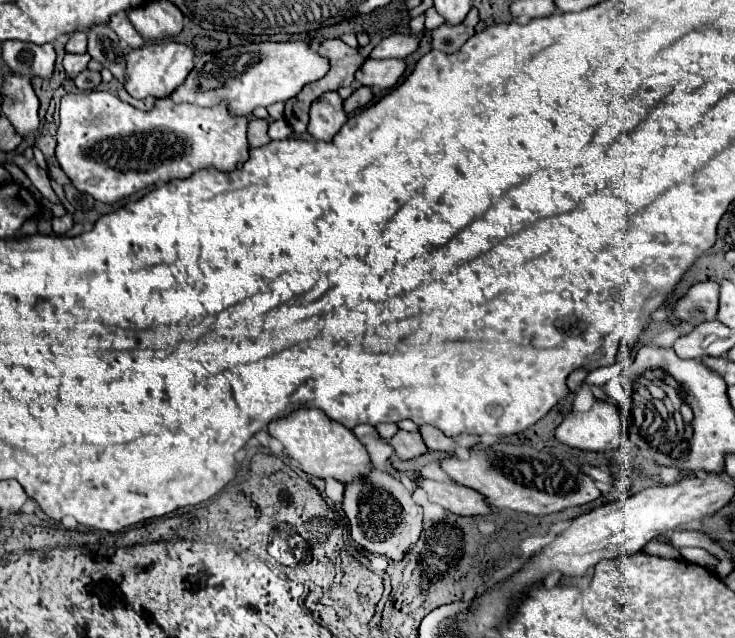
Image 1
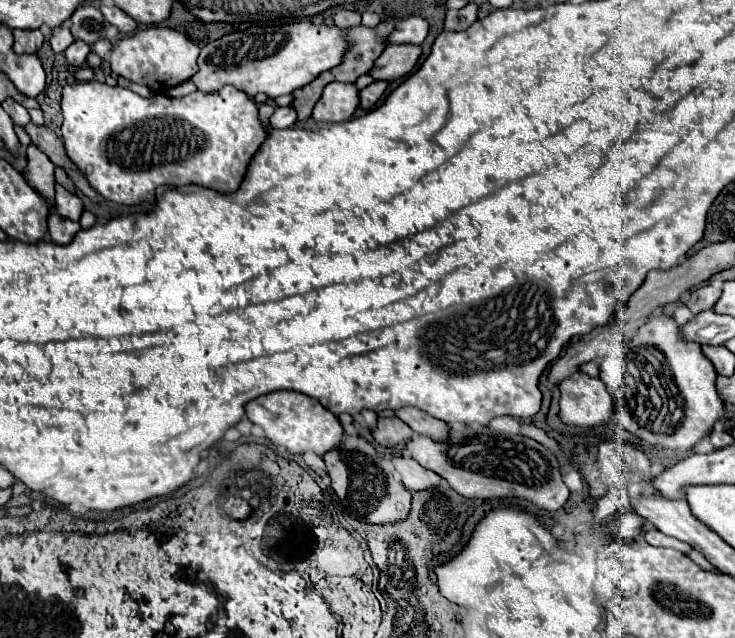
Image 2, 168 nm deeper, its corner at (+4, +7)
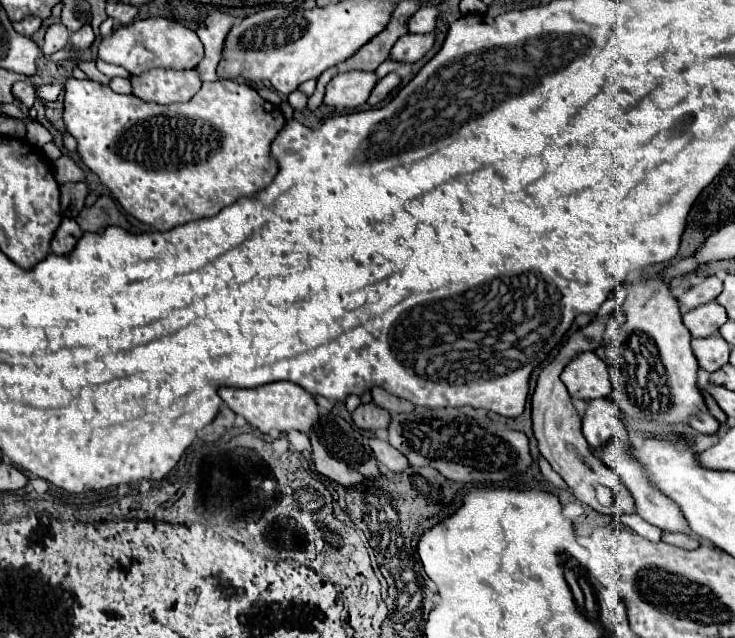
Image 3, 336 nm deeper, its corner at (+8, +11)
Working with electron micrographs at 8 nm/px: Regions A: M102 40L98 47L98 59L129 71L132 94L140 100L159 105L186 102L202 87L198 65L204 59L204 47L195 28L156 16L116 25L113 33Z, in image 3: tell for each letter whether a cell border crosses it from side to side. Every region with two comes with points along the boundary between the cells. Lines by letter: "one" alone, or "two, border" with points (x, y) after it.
A: two, border (197, 67), (176, 69), (158, 66), (130, 75)

